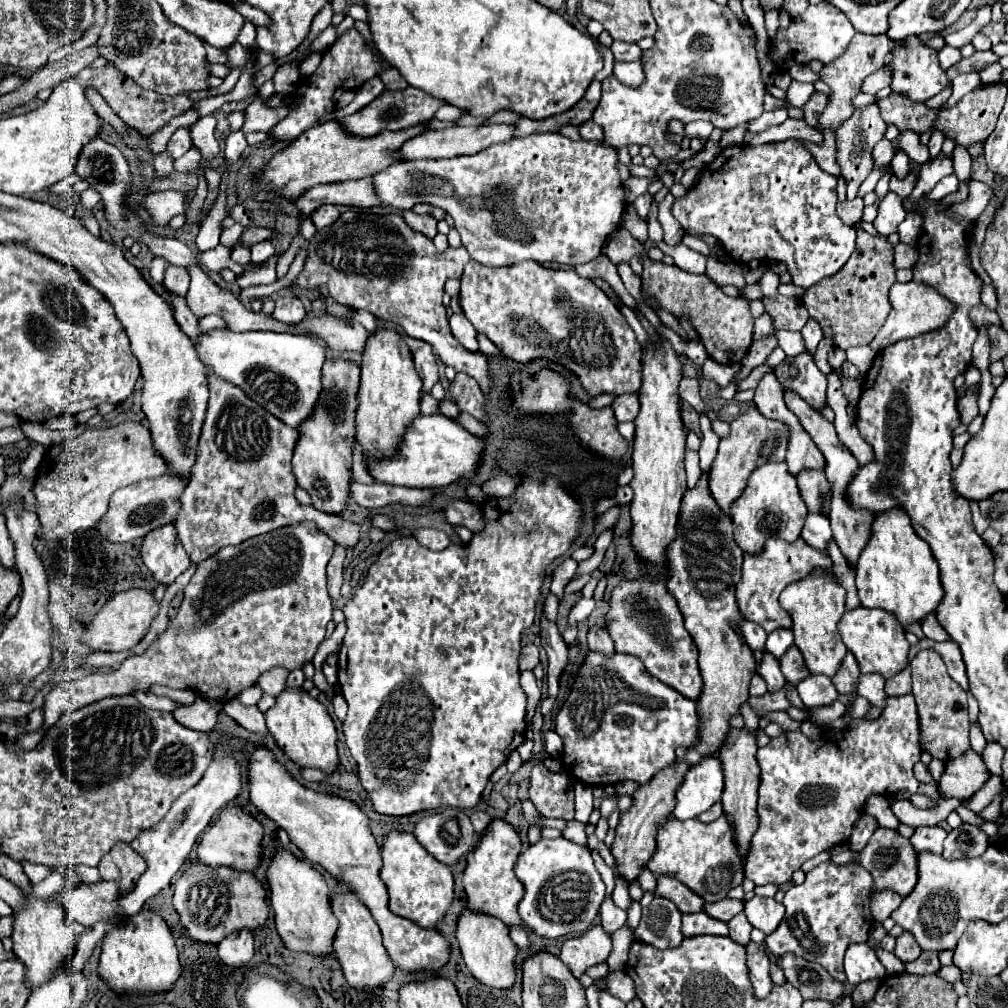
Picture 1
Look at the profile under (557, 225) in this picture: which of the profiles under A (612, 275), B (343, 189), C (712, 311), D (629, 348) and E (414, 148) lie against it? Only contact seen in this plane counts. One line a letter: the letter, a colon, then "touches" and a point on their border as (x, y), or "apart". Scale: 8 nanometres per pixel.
A: touches (589, 261)
B: touches (374, 192)
C: touches (608, 238)
D: touches (505, 265)
E: touches (459, 155)

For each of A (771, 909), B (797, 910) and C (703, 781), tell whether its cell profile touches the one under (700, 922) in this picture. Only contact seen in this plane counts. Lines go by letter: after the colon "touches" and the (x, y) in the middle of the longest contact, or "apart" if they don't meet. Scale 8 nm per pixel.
A: apart
B: apart
C: apart

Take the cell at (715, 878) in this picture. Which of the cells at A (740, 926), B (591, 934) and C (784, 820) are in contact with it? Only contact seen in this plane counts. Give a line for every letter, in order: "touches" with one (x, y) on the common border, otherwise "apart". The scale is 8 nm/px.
A: apart
B: apart
C: touches (744, 866)

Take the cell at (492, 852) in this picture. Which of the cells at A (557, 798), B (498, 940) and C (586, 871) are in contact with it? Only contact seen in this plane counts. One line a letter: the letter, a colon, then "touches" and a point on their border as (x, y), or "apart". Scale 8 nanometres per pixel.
A: apart
B: touches (487, 914)
C: touches (523, 888)

